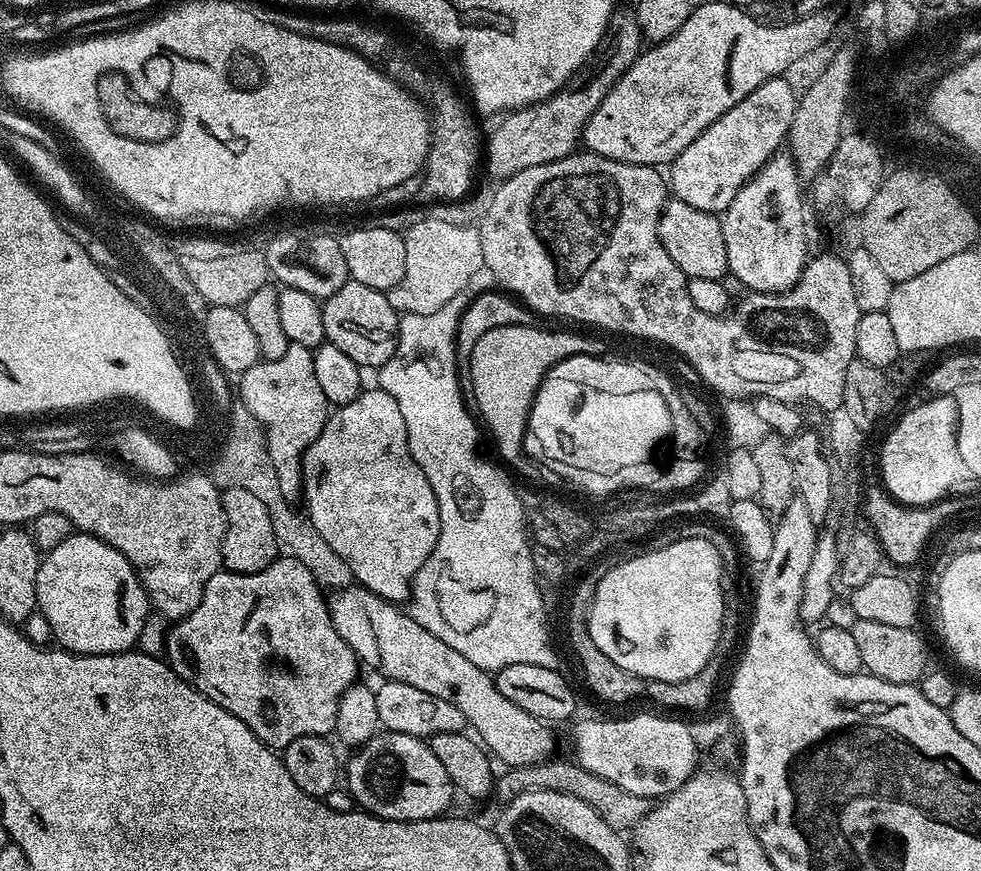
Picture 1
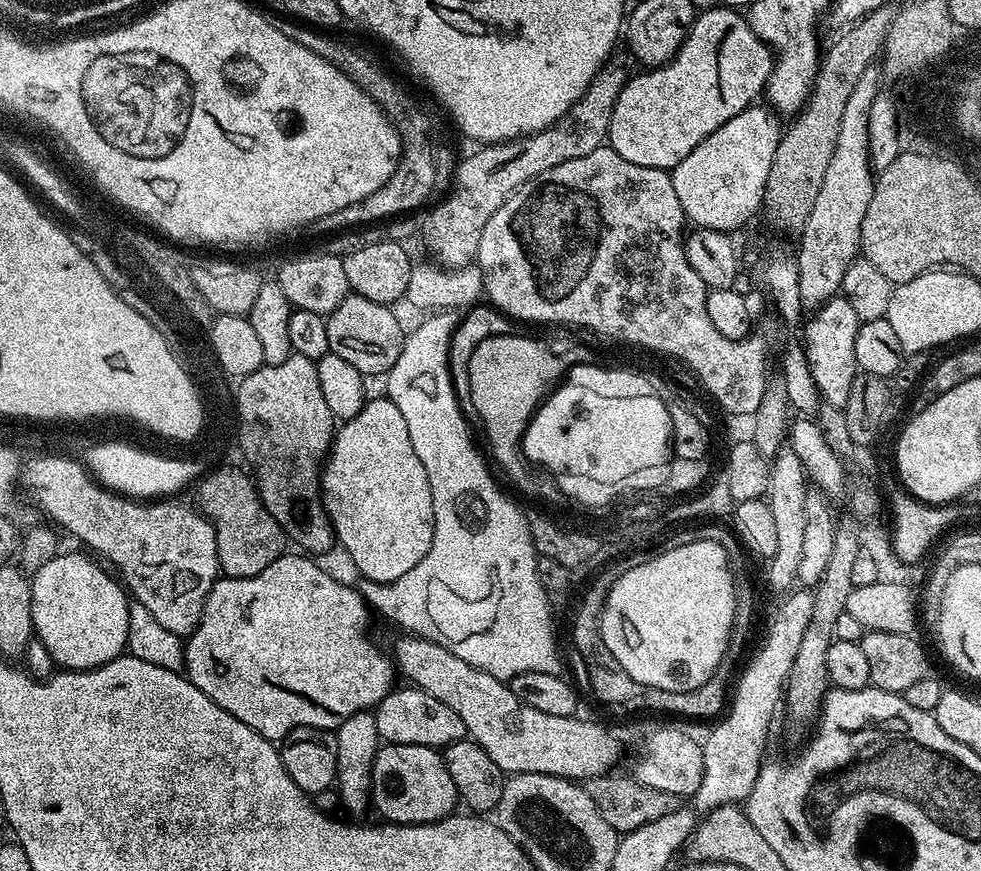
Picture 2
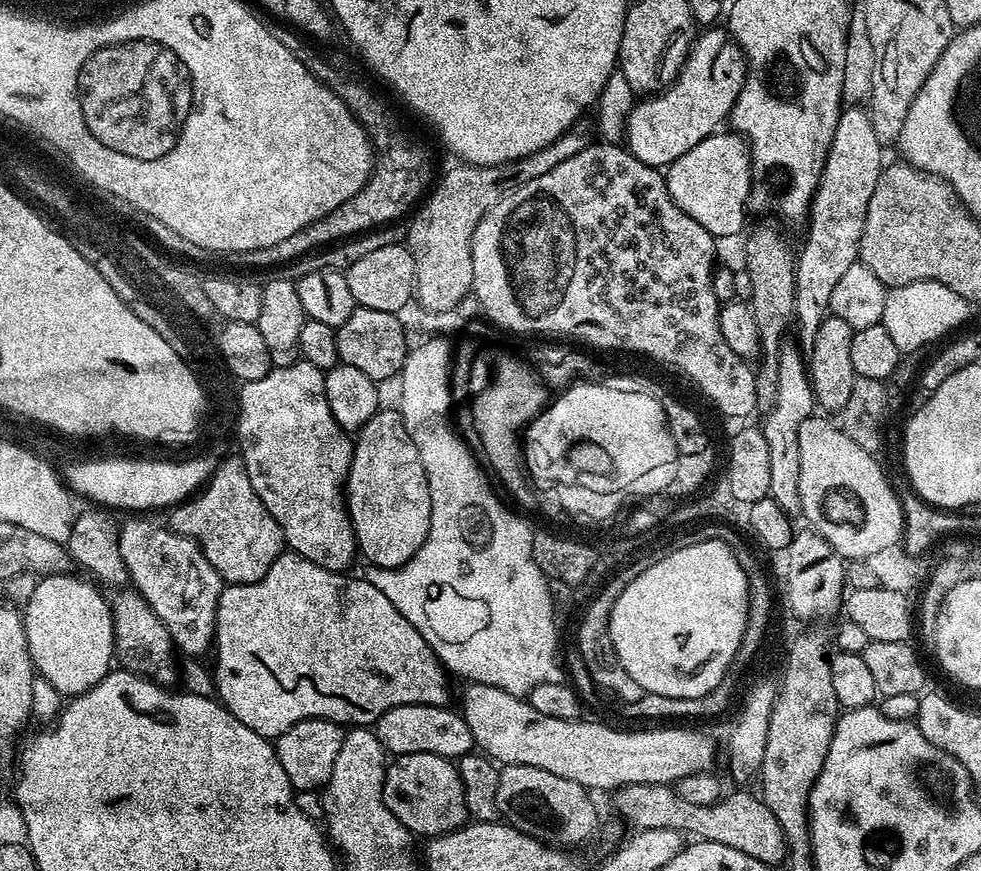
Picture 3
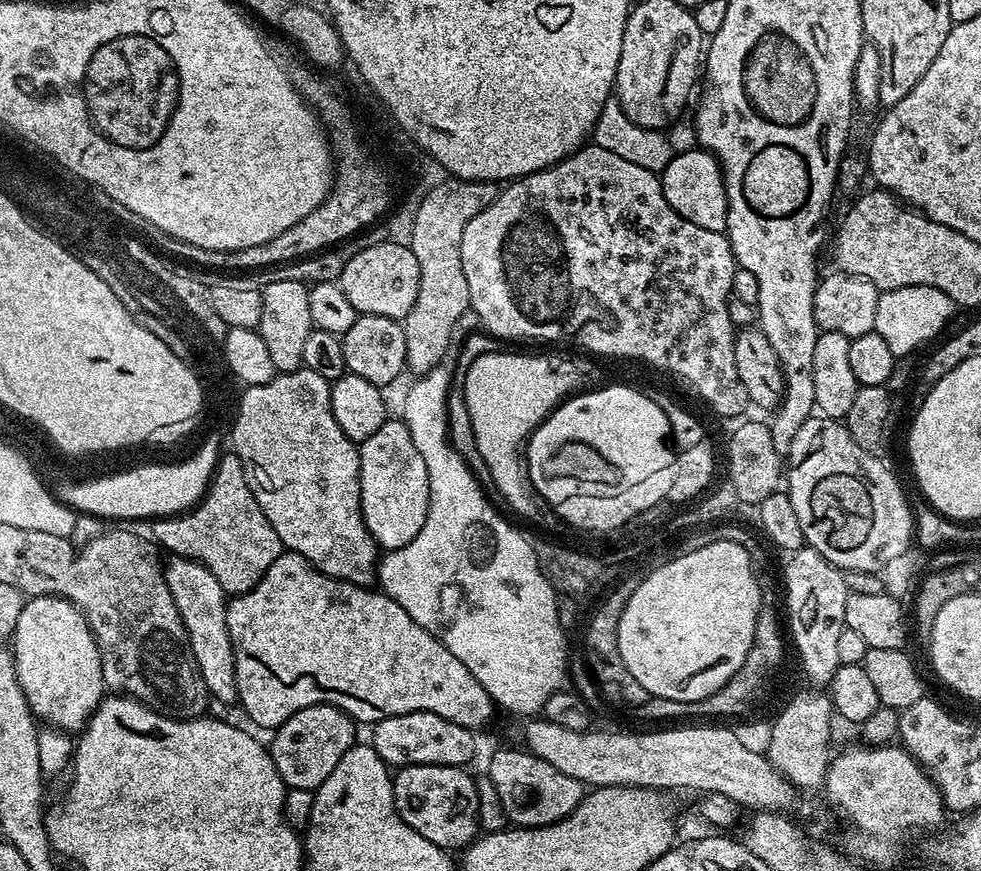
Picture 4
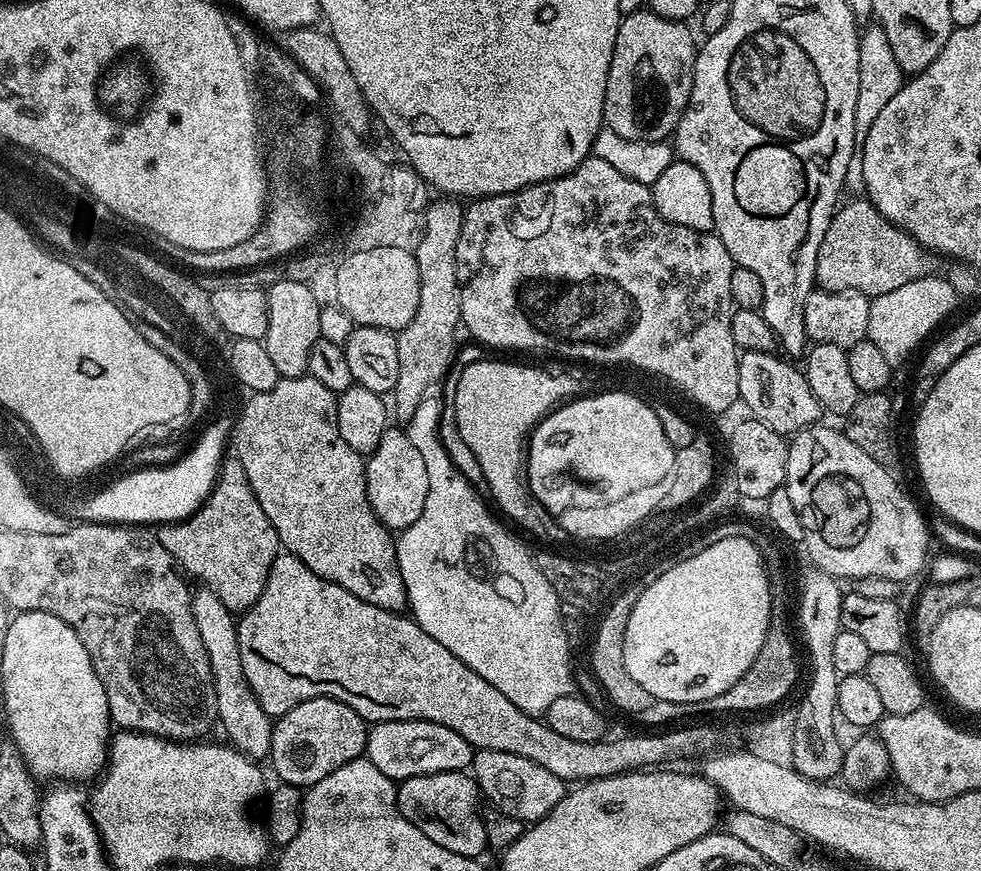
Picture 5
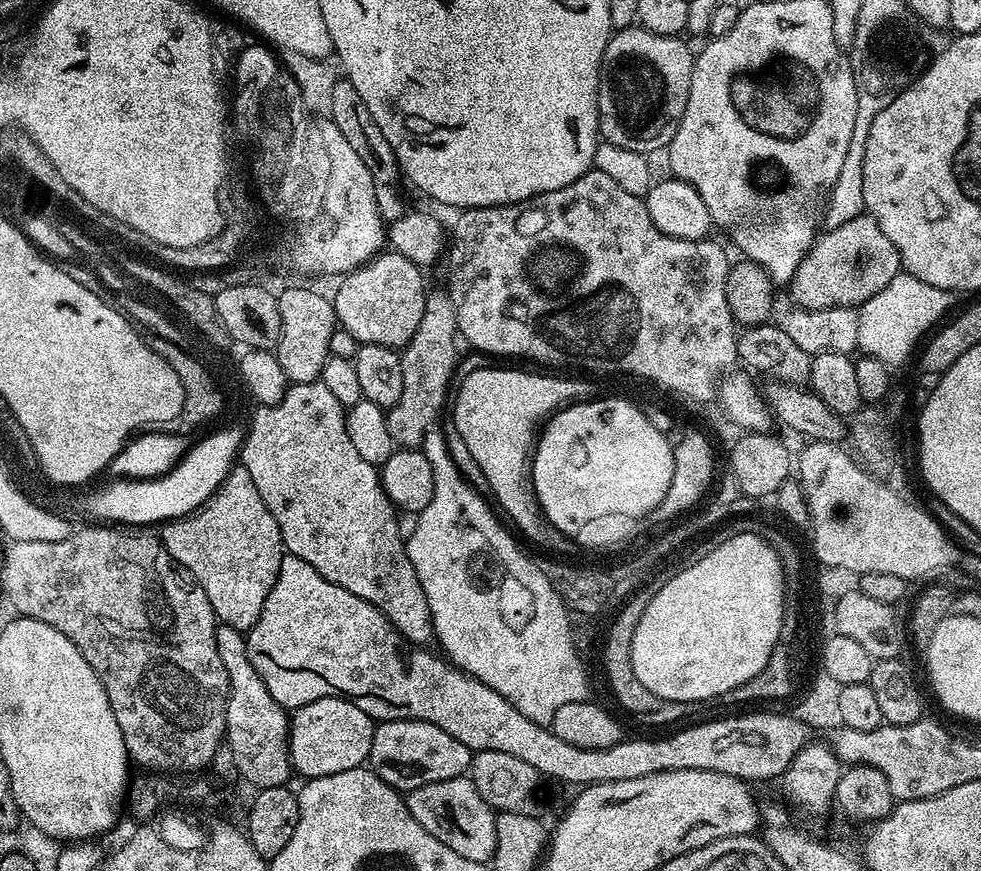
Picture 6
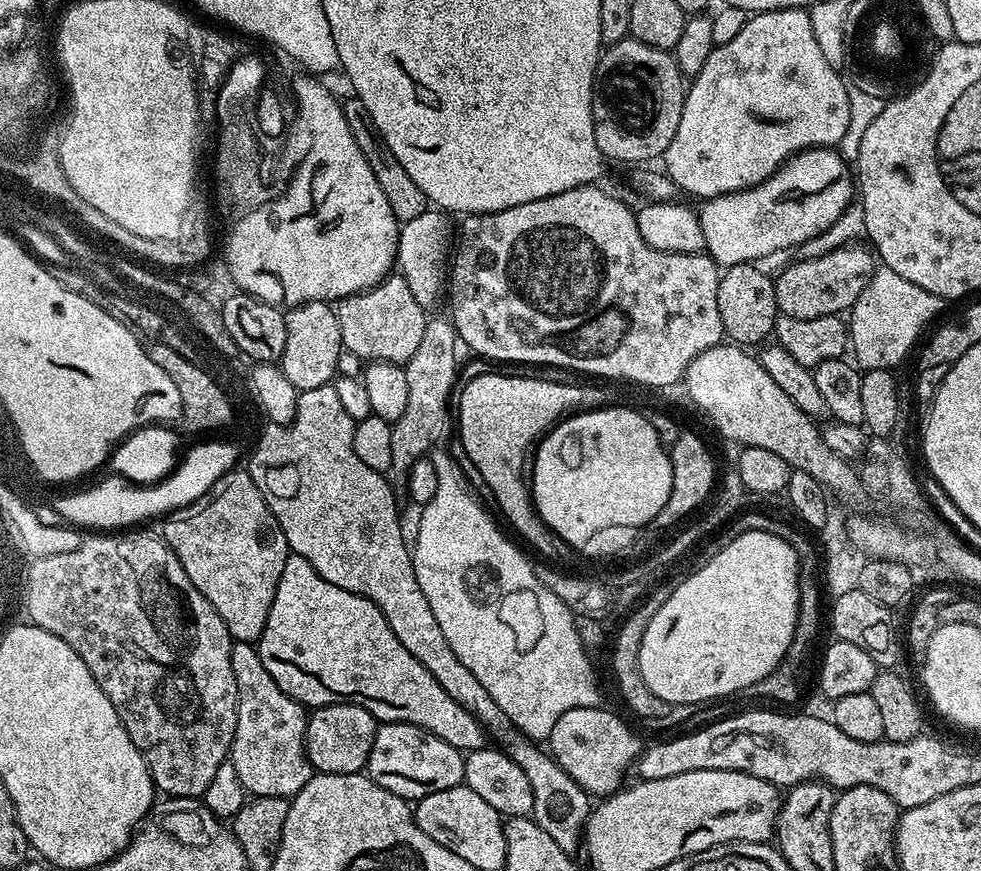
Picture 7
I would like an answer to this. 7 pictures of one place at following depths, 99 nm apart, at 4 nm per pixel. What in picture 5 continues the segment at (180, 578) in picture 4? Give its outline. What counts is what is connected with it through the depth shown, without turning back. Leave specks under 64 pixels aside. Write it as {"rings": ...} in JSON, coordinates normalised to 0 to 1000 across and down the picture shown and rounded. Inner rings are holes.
{"rings":[[[204,673],[196,685],[198,714],[202,714],[202,728],[206,728],[206,742],[210,742],[210,751],[214,755],[214,769],[218,778],[218,797],[220,798],[220,825],[223,835],[228,835],[231,853],[242,859],[249,868],[262,875],[268,874],[277,861],[278,823],[263,811],[263,801],[259,801],[259,792],[251,783],[251,774],[247,774],[247,755],[243,751],[242,708],[212,675]]]}

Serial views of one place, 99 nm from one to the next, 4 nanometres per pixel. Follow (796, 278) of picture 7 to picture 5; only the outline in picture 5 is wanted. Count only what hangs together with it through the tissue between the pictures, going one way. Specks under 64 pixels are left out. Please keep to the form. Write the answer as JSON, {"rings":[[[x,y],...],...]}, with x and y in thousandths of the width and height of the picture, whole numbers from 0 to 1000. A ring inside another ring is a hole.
{"rings":[[[869,227],[865,234],[857,233],[848,246],[842,273],[838,273],[838,282],[834,287],[832,326],[844,335],[878,335],[886,342],[892,342],[907,338],[907,333],[915,333],[915,328],[924,328],[924,324],[951,316],[955,311],[953,301],[951,290],[941,285],[928,268],[920,266],[914,257],[904,253],[886,230]]]}

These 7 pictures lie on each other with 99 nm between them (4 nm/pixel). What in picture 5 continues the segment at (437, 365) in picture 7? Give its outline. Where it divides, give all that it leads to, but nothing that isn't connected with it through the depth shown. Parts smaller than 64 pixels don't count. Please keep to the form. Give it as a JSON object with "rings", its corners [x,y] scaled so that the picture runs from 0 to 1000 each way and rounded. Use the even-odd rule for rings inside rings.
{"rings":[[[444,227],[437,233],[431,245],[432,263],[428,277],[422,280],[428,332],[426,333],[426,356],[412,378],[404,382],[406,393],[406,443],[402,451],[402,478],[408,485],[415,485],[426,471],[426,466],[457,431],[457,421],[465,411],[465,375],[470,375],[469,333],[471,317],[467,311],[465,284],[473,254],[474,235],[465,227]]]}

